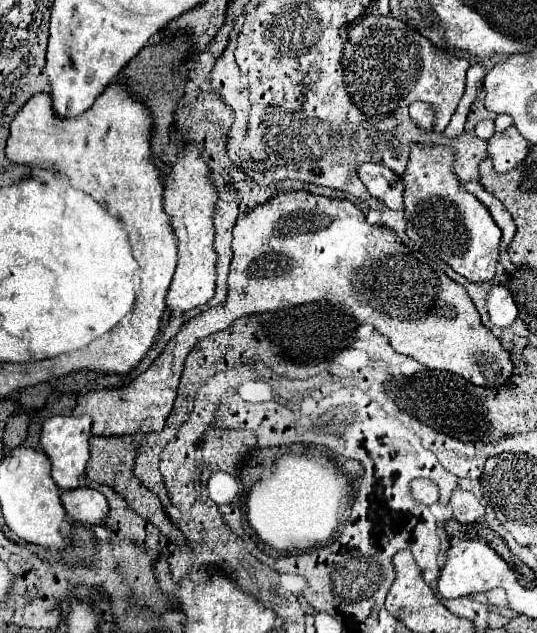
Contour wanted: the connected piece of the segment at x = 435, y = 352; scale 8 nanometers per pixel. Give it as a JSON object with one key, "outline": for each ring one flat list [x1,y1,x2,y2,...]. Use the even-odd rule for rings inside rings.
{"outline":[[278,191,266,203,256,205,252,211,242,213,238,217,234,225,232,251,234,257,230,263,228,295,224,303,210,307,194,319,186,321,180,327,178,335,174,335,164,347,164,351,154,359,148,371,144,371,124,389,98,389,78,397,78,405,72,413,76,417,84,413,92,417,92,435,134,435,138,431,160,431,166,425,166,419,174,407,180,373,186,355,196,345,196,341,204,339,214,331,230,327,230,323,238,317,250,313,276,311,312,301,330,301,334,305,340,305,348,315,358,321,358,327,364,324,372,325,384,337,388,337,390,345,398,353,414,357,428,369,450,371,468,379,474,385,494,389,504,385,504,381,512,375,510,353,502,349,500,339,496,339,494,333,482,325,476,307,472,305,468,293,464,293,464,287,452,281,438,263,430,265,418,261,410,253,410,249,406,249,396,231,392,231,390,227,370,225,364,213,348,199,328,199,308,191],[372,307,386,309,386,317,372,315]]}

